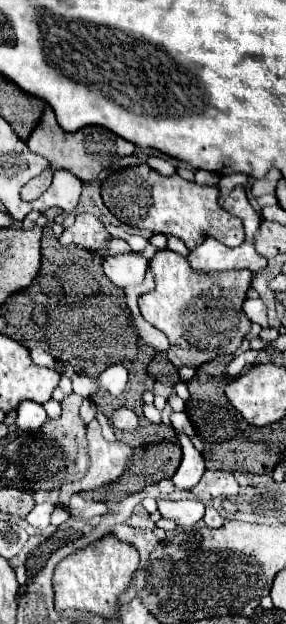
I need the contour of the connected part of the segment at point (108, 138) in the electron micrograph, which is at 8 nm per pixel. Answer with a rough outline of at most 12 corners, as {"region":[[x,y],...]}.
{"region":[[43,110],[27,146],[55,168],[95,180],[135,146],[101,126],[65,132]]}

